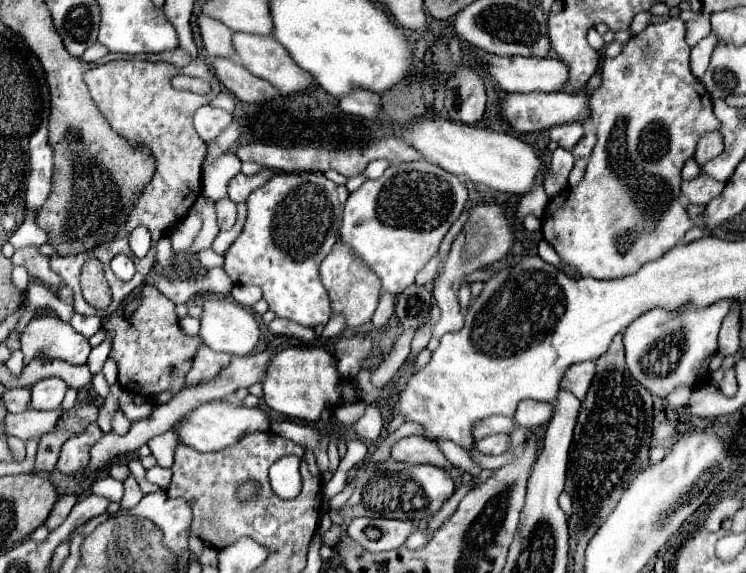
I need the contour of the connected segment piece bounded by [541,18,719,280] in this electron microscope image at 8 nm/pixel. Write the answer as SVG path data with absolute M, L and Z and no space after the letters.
M669 18L667 22L661 22L657 26L647 26L643 32L633 36L627 42L619 56L605 58L605 62L603 62L603 72L601 72L603 84L589 100L591 122L597 128L597 144L593 148L593 154L589 156L589 164L587 164L583 180L579 182L579 186L575 186L571 190L563 190L555 200L549 202L545 216L543 216L543 228L541 228L543 238L555 248L555 252L561 256L561 260L565 264L569 264L571 268L575 268L581 274L581 278L591 276L597 280L611 280L611 278L623 278L623 276L635 274L645 262L657 260L665 252L669 252L675 244L679 244L679 240L685 236L685 232L689 228L693 228L693 222L689 220L689 216L683 208L683 202L679 200L681 198L681 168L695 154L695 144L697 144L699 136L709 130L719 130L719 120L713 114L711 94L689 70L689 52L691 52L691 48L685 44L685 22L681 22L679 18Z

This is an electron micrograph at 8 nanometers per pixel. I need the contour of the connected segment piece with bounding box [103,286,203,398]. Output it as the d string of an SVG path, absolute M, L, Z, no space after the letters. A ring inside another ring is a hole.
M143 286L143 302L133 316L115 314L105 320L105 330L113 334L111 358L119 368L119 384L125 392L153 398L163 390L177 392L191 370L197 350L203 346L199 336L185 336L179 328L175 304L155 286Z

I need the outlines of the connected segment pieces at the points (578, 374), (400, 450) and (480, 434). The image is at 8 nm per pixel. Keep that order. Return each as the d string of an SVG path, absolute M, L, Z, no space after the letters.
M579 362L577 366L571 366L565 372L565 378L561 378L561 390L571 390L571 394L575 394L579 400L583 400L593 374L595 374L593 362Z
M421 436L401 438L393 446L391 456L397 462L409 462L409 466L413 466L413 464L431 464L431 466L443 468L445 472L449 472L453 468L453 464L443 456L439 446L435 442L429 442L429 440L421 438Z
M491 416L485 418L483 422L477 422L473 436L475 440L481 440L485 436L493 436L493 434L511 434L515 430L515 422L507 416Z

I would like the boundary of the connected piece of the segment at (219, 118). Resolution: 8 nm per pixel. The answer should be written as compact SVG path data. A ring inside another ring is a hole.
M203 106L195 114L195 130L203 142L213 144L219 132L223 132L231 124L232 115L213 106Z

